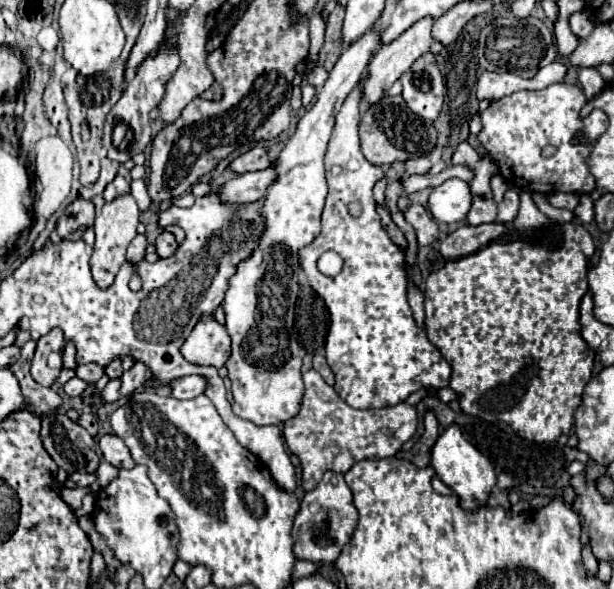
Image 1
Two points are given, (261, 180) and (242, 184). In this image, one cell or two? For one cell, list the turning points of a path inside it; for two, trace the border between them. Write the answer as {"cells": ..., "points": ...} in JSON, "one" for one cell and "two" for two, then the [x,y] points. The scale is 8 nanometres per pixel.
{"cells":"one","points":[[258,175]]}

